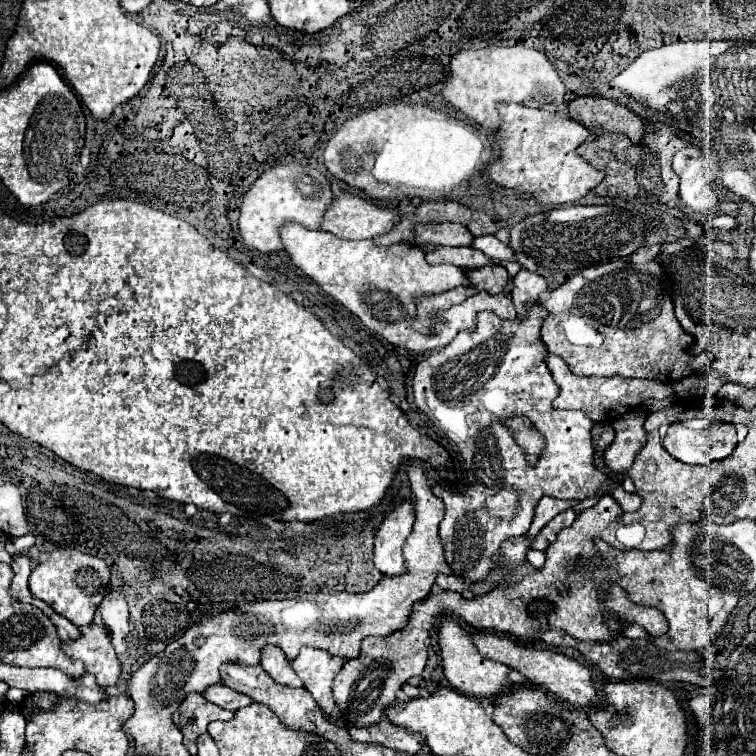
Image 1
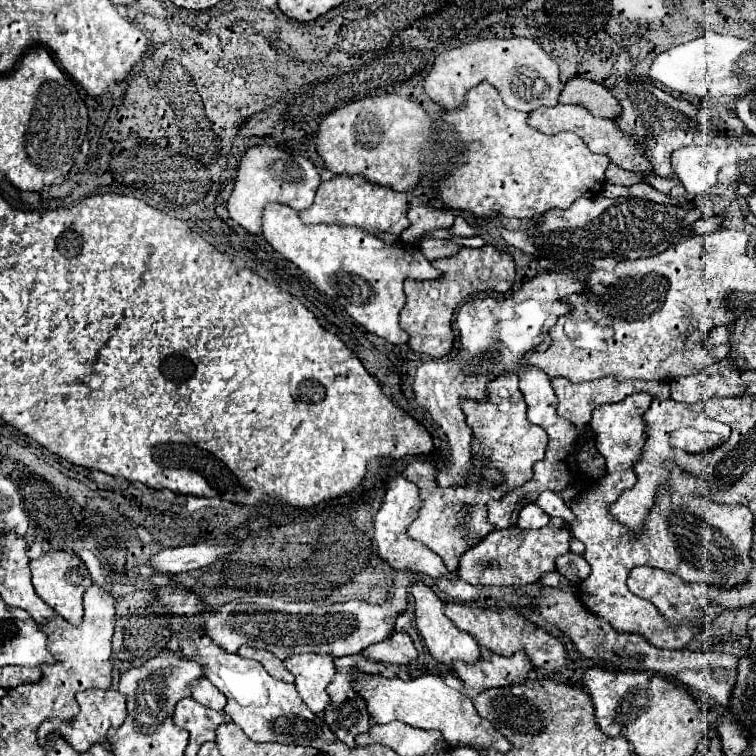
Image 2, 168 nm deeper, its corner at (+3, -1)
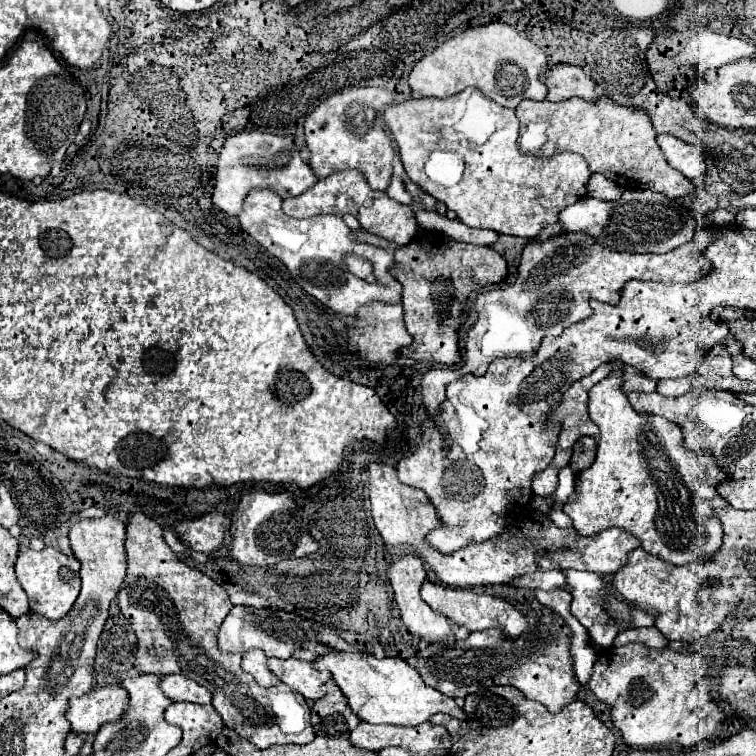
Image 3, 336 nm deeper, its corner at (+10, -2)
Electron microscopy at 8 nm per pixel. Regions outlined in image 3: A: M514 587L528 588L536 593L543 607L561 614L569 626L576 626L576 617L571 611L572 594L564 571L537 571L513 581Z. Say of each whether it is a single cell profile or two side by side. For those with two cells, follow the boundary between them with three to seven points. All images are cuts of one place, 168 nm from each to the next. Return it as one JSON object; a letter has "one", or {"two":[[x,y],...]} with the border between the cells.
{"A":{"two":[[568,589],[542,590],[538,588],[535,591]]}}

